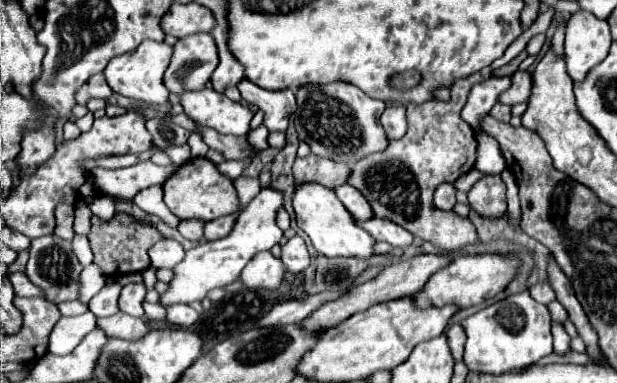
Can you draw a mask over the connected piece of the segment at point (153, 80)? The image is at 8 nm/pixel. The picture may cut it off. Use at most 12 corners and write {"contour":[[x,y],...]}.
{"contour":[[143,40],[103,70],[113,92],[169,102],[163,74],[173,48]]}

